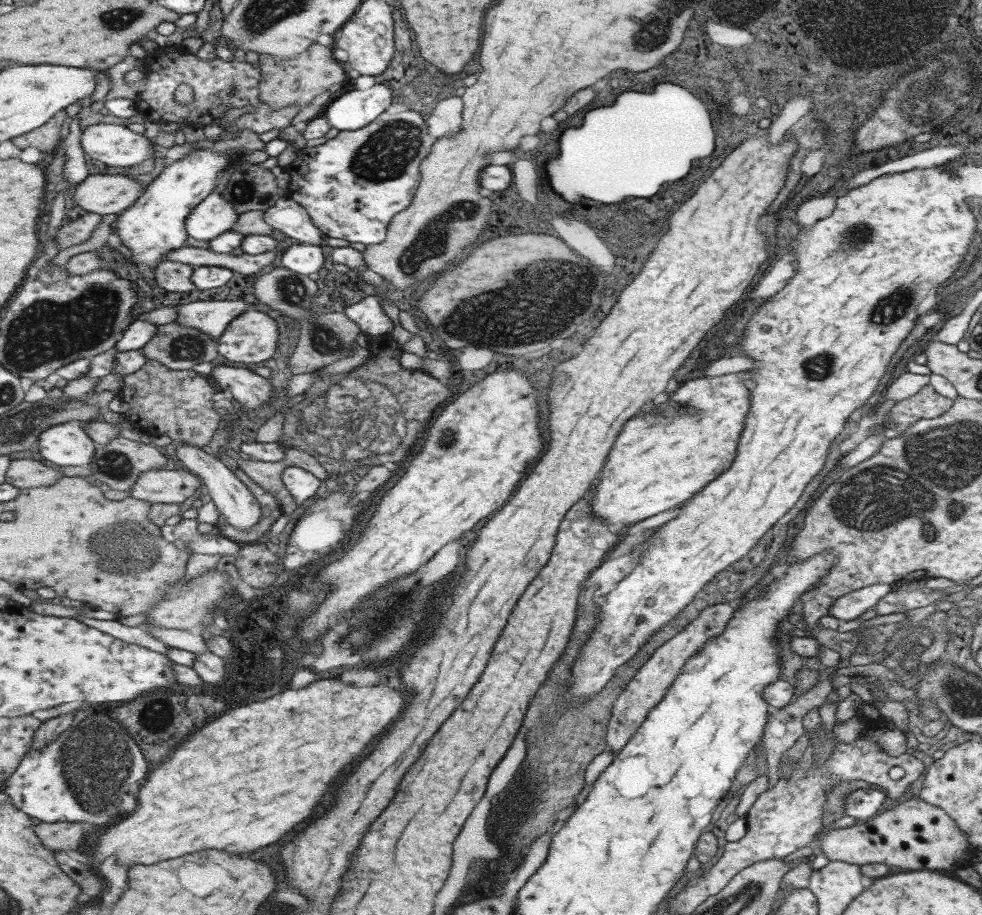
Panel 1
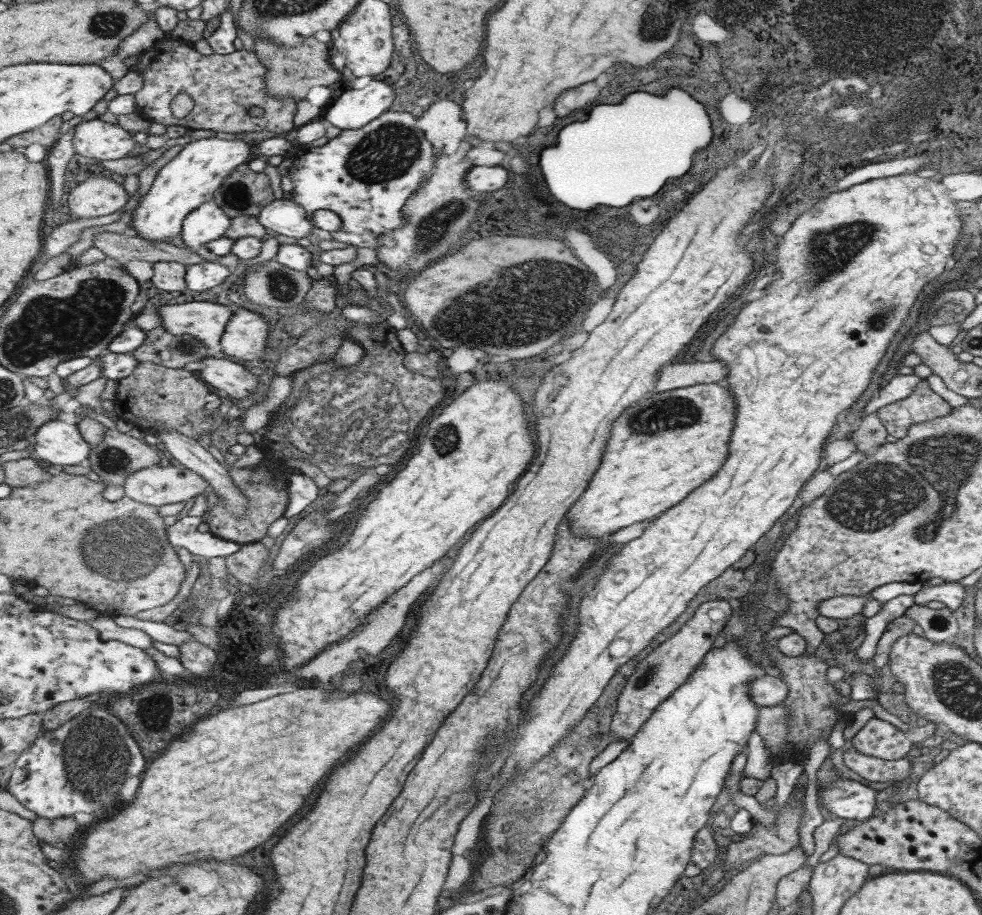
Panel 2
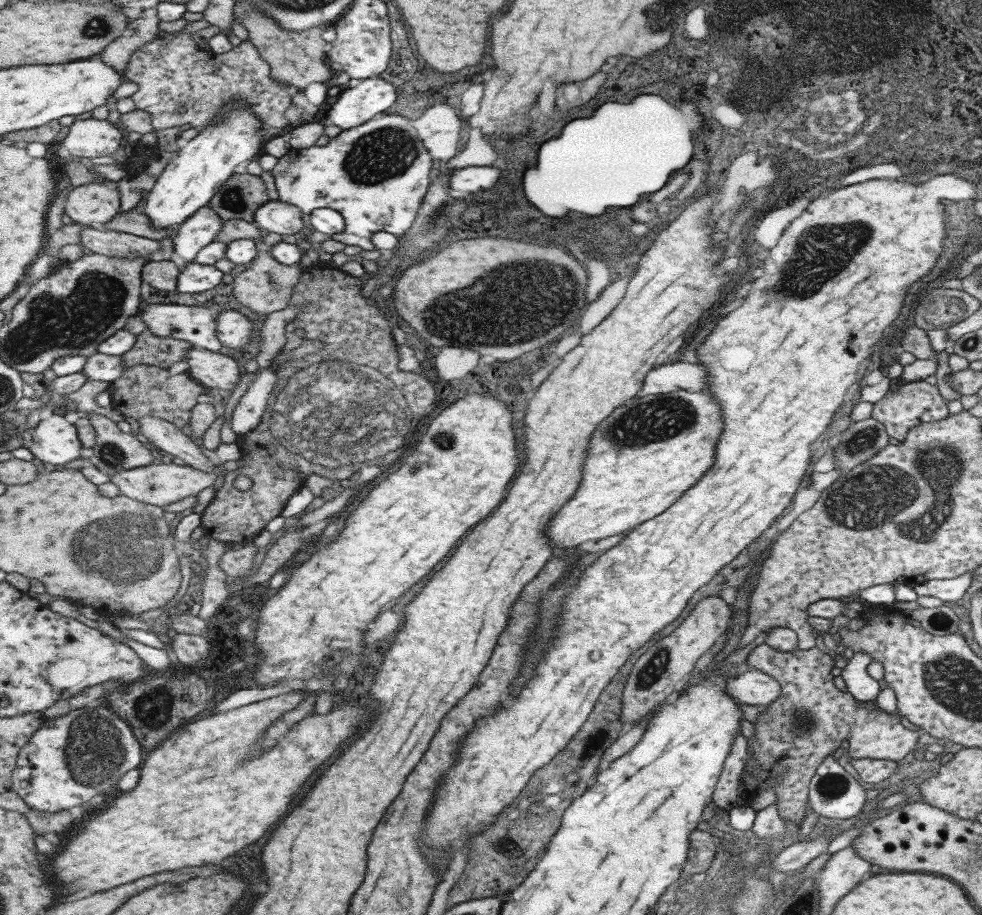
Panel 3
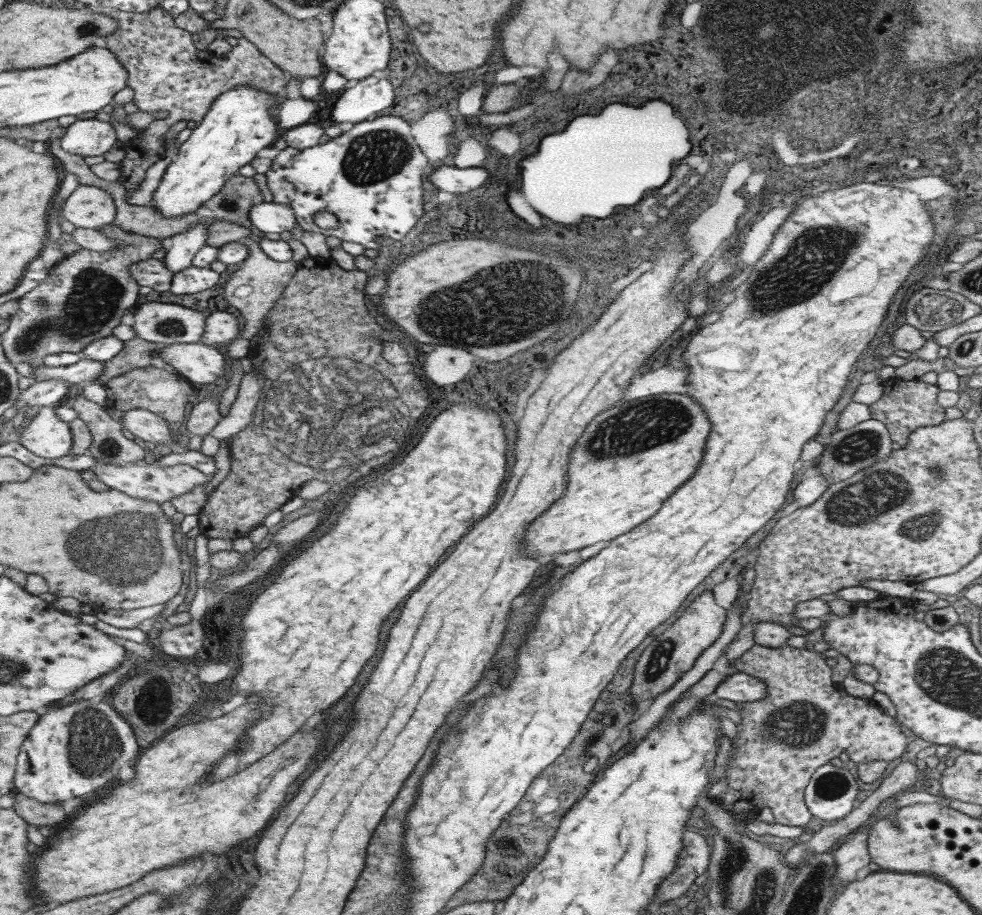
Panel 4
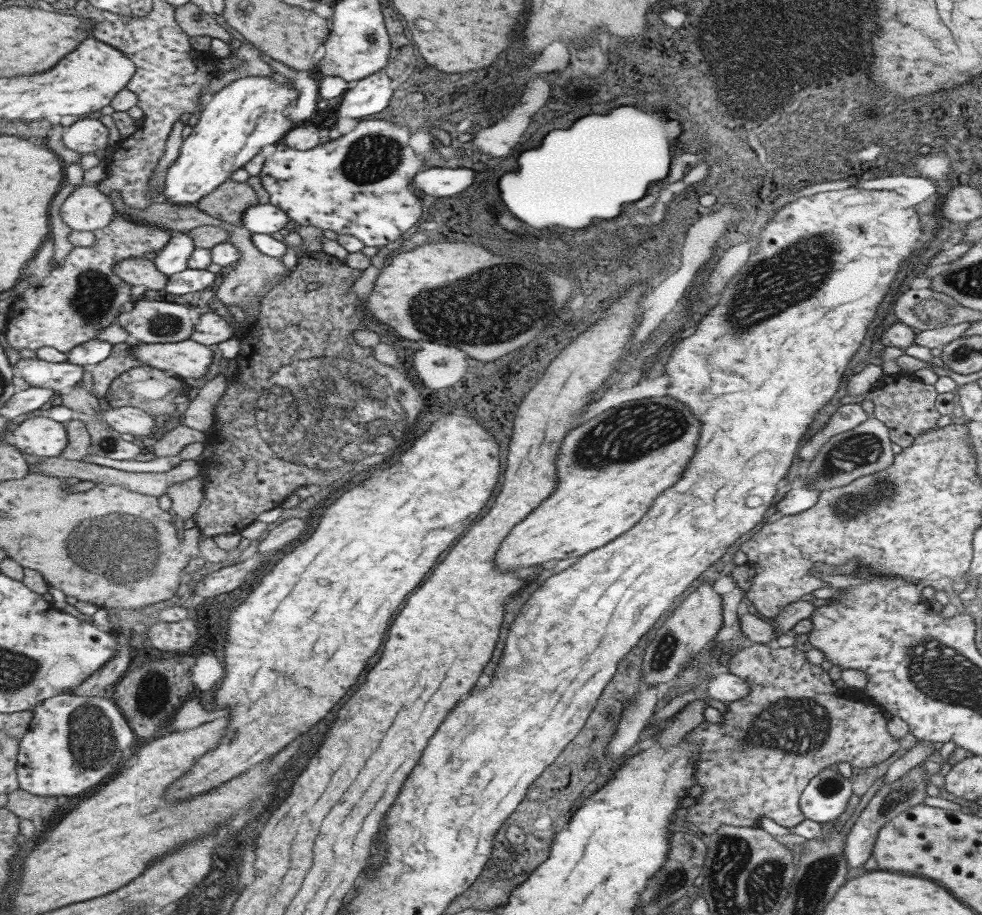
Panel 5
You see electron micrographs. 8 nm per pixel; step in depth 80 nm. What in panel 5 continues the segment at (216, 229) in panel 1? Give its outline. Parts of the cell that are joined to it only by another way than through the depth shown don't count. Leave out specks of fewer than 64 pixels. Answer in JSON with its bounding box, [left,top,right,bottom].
[153,233,197,277]

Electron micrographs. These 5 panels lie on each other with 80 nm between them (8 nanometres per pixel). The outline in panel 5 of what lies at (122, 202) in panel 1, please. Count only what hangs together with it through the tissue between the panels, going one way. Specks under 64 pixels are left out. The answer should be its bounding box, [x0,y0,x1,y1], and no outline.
[61,185,116,231]

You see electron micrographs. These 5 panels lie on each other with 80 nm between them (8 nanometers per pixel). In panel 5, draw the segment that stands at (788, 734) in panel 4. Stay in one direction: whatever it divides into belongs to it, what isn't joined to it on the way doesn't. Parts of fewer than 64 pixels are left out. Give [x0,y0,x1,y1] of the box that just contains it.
[683,643,899,835]

